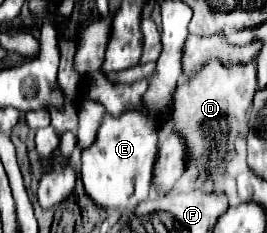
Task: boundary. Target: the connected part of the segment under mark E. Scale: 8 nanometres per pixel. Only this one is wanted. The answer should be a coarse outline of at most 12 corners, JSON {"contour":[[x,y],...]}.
{"contour":[[161,51],[143,105],[105,113],[81,153],[87,195],[127,213],[149,193],[183,75]]}

